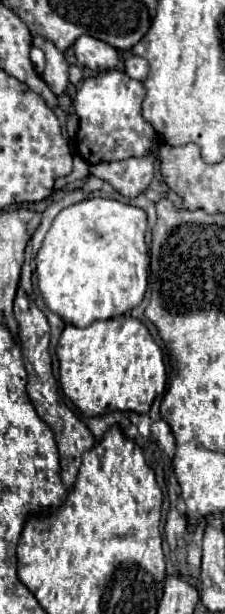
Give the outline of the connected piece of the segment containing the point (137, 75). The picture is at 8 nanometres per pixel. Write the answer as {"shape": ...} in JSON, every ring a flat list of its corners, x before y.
{"shape":[[129,57,125,61,125,73,137,81,143,81,149,73,149,63,143,57]]}

